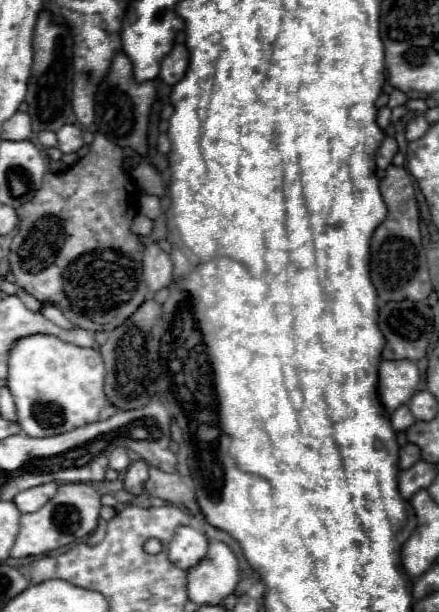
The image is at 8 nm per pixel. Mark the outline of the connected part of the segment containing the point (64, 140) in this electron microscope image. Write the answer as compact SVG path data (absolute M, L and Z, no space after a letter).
M64 125L58 131L58 149L62 153L76 153L82 145L82 129L78 125Z

